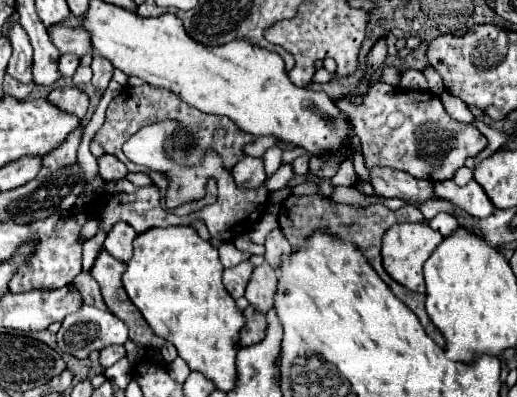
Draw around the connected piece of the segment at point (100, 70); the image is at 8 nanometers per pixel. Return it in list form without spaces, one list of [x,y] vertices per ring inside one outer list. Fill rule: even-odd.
[[[96,54],[90,68],[92,68],[92,72],[94,72],[94,76],[92,76],[94,88],[96,88],[98,92],[104,92],[104,90],[108,88],[110,78],[112,78],[114,66],[110,66],[110,62],[104,62],[104,58],[98,58],[98,54]]]

